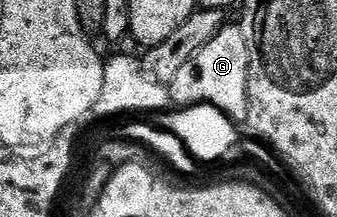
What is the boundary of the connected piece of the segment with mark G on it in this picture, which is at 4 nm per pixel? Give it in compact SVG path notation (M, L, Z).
M224 25L191 57L168 83L169 101L174 108L214 107L241 125L249 117L249 50L240 25Z

